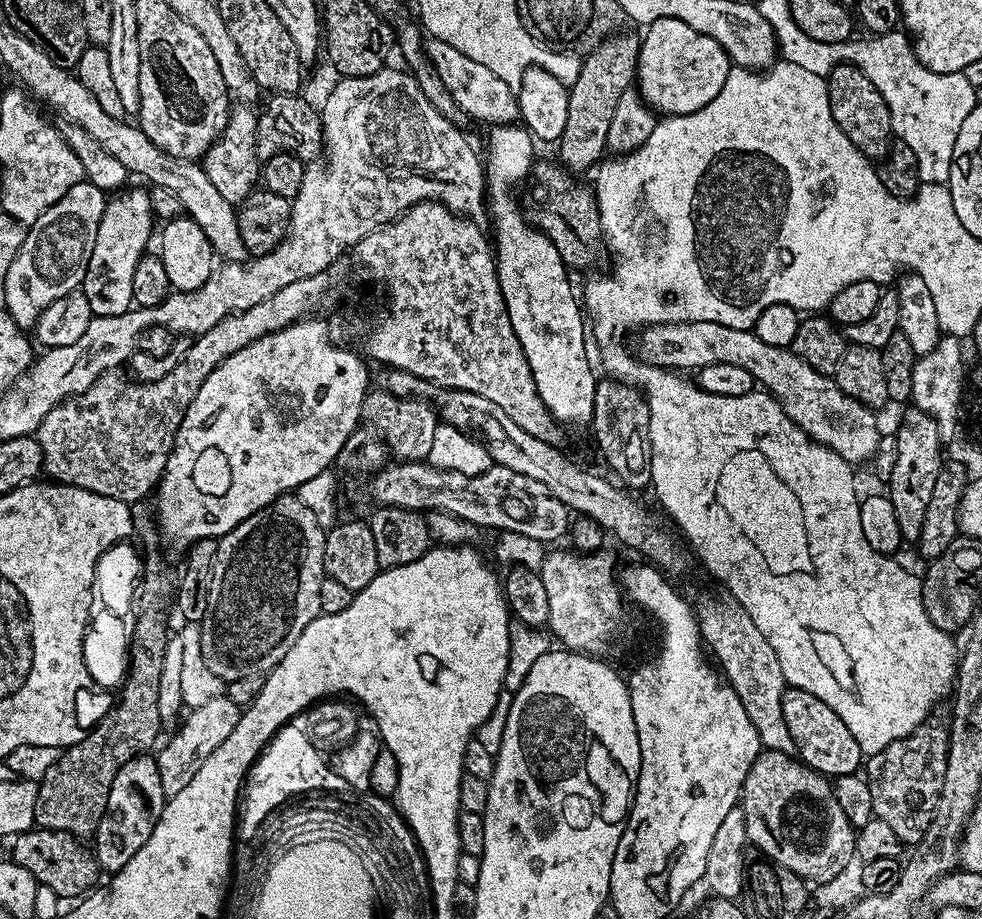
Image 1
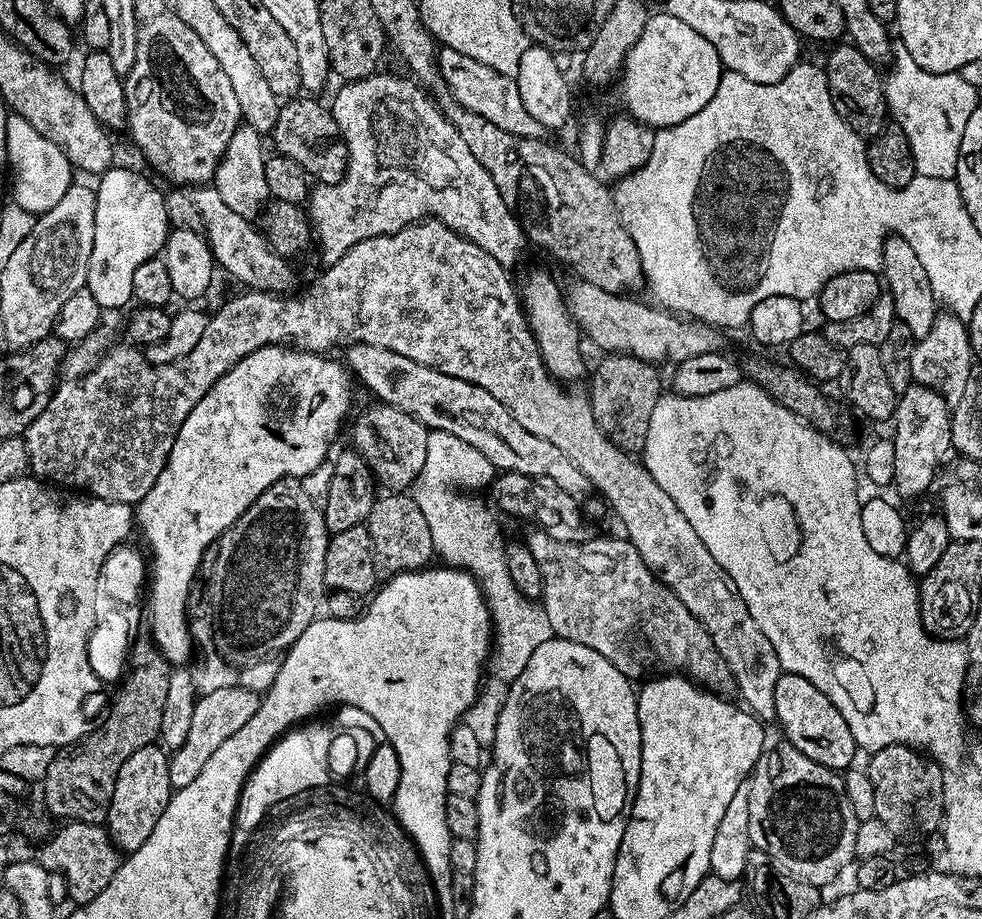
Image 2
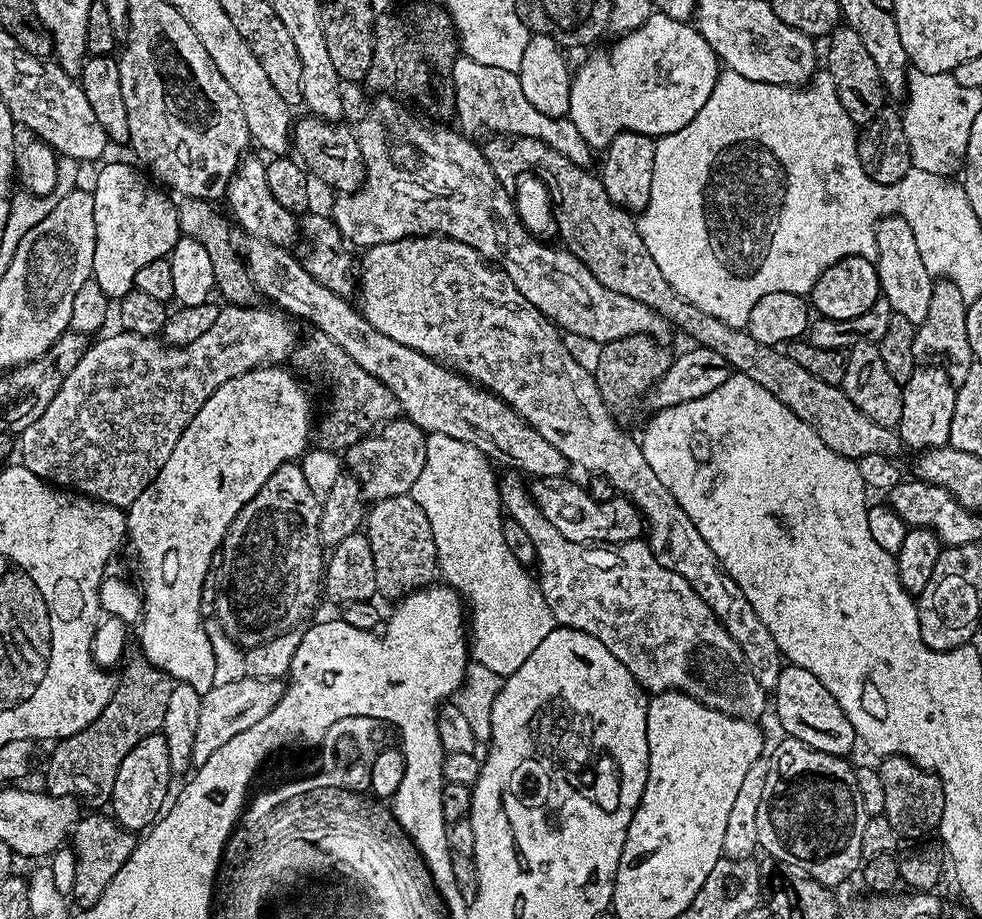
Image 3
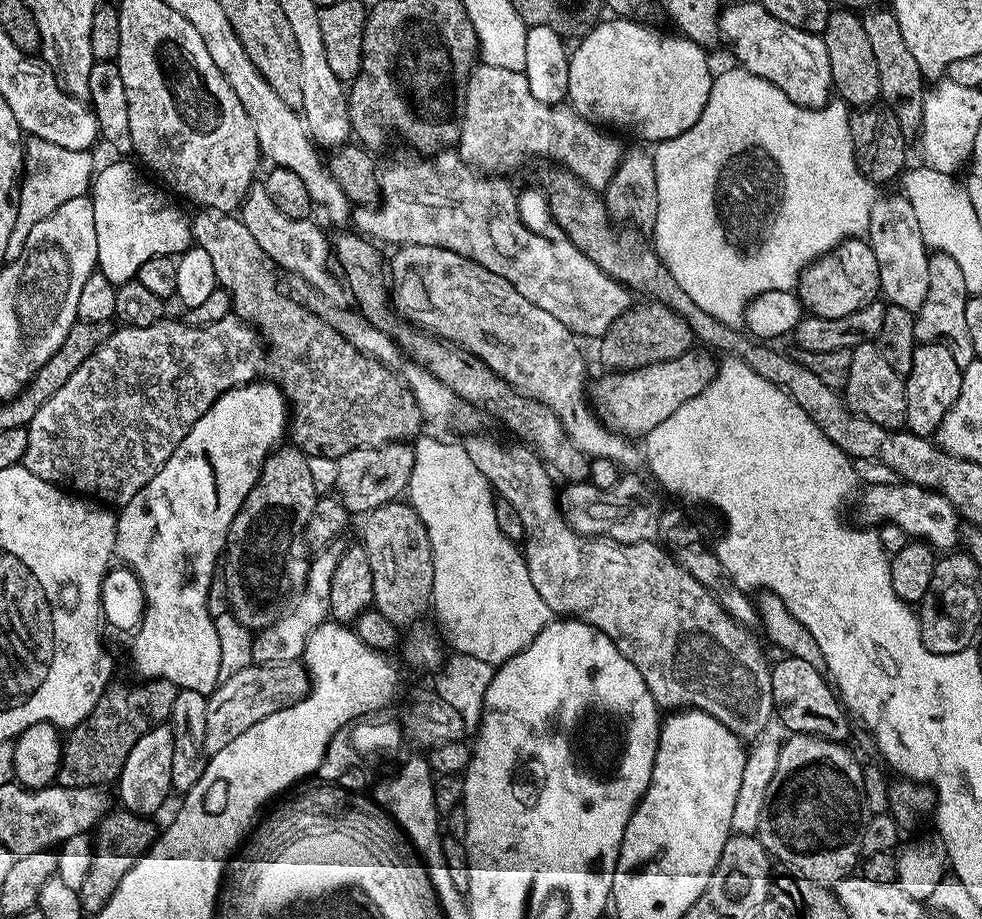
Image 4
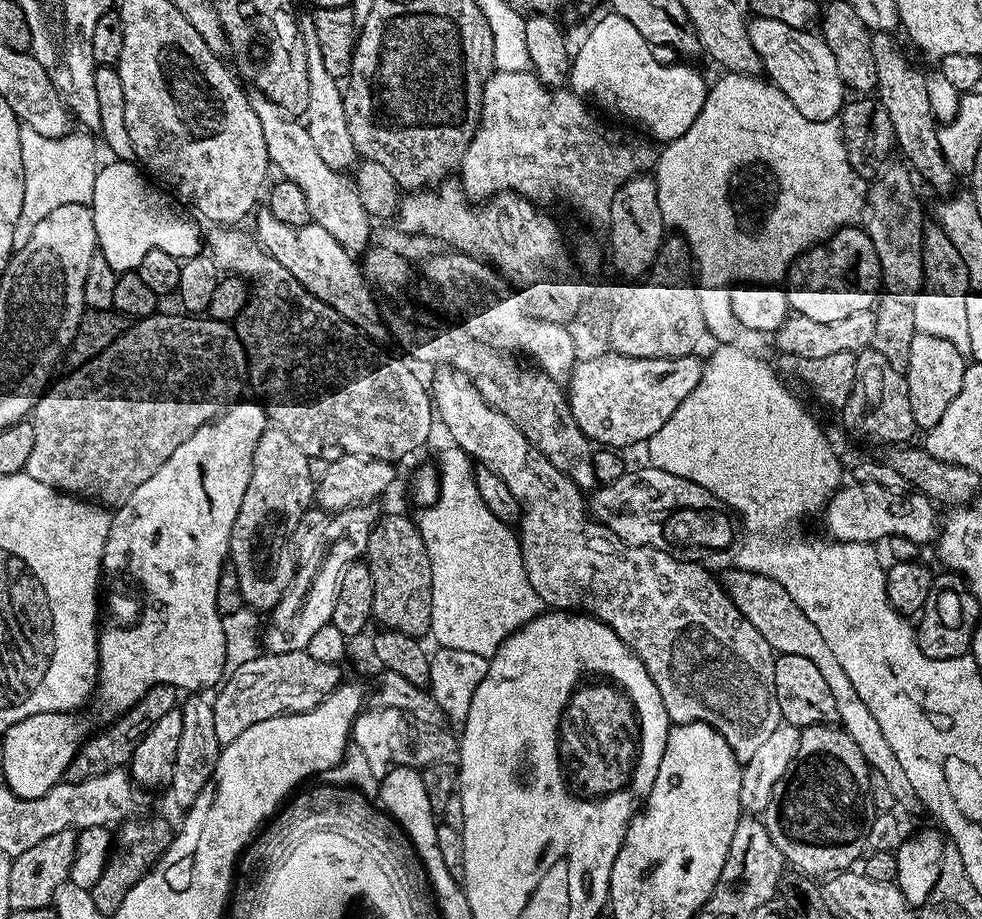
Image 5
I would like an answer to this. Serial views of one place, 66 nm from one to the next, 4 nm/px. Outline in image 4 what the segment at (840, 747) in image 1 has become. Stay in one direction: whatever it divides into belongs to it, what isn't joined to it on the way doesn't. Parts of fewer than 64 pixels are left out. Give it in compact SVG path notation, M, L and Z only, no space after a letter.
M785 655L771 665L772 706L775 715L789 729L789 733L801 732L807 736L821 736L827 740L847 741L849 713L846 711L833 685L817 665L797 656Z

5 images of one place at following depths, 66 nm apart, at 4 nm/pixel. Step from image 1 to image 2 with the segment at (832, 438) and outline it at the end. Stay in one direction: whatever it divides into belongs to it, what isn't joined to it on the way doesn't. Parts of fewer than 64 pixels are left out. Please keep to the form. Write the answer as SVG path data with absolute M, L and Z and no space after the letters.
M582 279L575 283L566 288L568 309L572 311L581 333L587 339L589 336L598 347L605 348L605 353L637 356L639 360L657 366L675 366L688 358L719 352L725 347L725 333L711 324L681 318L659 306L642 304L628 299L627 295L607 292Z

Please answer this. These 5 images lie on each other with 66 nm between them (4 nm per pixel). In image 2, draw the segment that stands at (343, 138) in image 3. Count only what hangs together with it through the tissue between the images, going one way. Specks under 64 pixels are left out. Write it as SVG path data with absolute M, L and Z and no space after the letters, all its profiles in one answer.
M292 98L281 103L278 122L274 122L270 139L276 143L275 151L279 155L294 158L306 166L313 181L337 184L348 172L348 145L341 139L340 127L334 122L331 111L316 100L319 99Z

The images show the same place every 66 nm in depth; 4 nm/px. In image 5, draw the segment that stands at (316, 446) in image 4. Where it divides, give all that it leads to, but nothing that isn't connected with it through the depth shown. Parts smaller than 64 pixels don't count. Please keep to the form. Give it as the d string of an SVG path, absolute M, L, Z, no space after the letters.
M216 226L211 230L206 236L206 248L212 259L220 266L232 264L231 271L250 285L250 295L234 327L248 359L247 387L252 387L256 395L253 397L262 401L271 423L290 434L298 450L316 462L331 462L343 456L397 462L418 451L431 438L432 420L434 424L434 405L425 381L423 384L399 355L387 356L380 349L383 347L359 332L342 314L314 298L249 233L248 237L236 226Z

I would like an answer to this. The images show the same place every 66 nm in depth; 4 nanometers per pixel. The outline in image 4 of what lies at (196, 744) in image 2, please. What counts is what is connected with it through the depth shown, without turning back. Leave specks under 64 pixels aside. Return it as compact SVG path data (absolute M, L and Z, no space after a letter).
M303 663L257 664L242 669L232 678L216 685L216 691L208 697L206 706L206 742L204 751L211 754L230 746L238 734L250 730L250 726L260 724L262 718L274 714L291 704L297 704L308 695L310 672Z

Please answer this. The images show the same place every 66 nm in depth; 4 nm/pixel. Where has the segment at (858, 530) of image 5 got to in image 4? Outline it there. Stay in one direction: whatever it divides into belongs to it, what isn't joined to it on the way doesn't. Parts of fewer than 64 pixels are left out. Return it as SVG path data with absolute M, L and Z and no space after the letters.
M905 482L896 485L867 485L859 493L859 500L859 523L861 525L893 524L912 540L923 540L934 550L939 550L944 554L951 553L959 545L956 544L959 540L961 543L960 526L962 526L962 519L954 506L940 492L933 492L930 489L923 489L922 486Z

